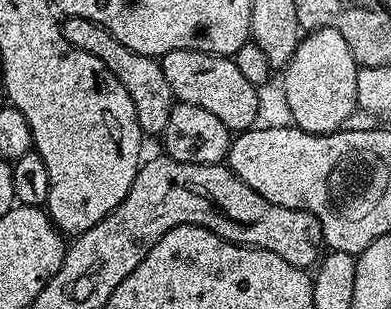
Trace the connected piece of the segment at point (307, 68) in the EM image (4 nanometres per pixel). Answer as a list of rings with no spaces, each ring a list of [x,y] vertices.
[[[315,29],[299,40],[292,59],[284,70],[282,89],[286,92],[289,120],[309,133],[336,133],[358,109],[356,75],[359,65],[354,62],[344,35],[331,29]]]

